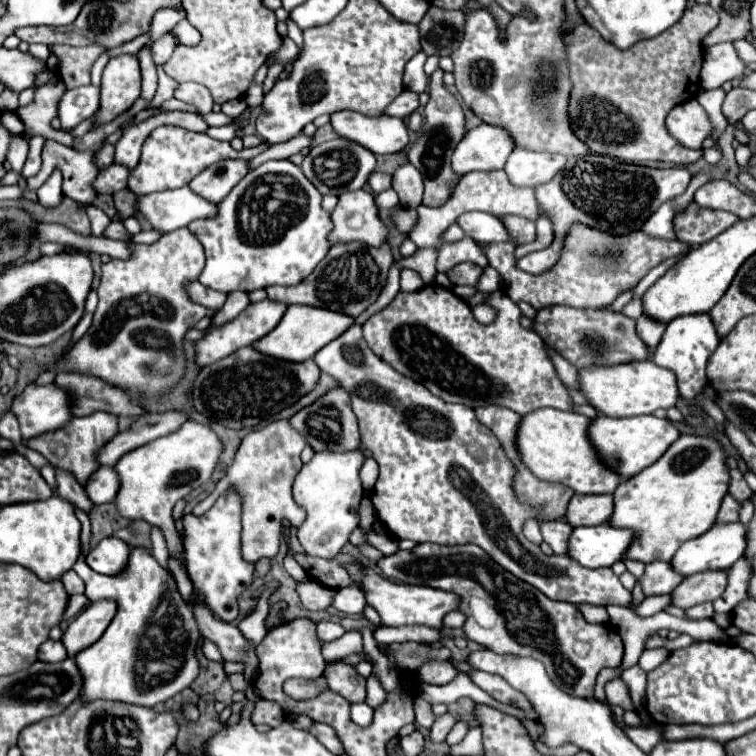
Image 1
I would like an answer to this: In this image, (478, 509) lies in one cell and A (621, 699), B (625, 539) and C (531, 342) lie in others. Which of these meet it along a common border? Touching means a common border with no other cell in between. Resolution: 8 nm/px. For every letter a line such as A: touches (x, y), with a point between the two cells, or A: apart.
A: apart
B: touches (584, 566)
C: touches (410, 377)

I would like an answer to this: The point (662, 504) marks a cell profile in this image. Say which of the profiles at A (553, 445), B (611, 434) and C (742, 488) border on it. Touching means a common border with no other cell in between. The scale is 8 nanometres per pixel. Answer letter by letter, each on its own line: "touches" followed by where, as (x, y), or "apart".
A: touches (616, 486)
B: touches (654, 462)
C: touches (729, 482)

